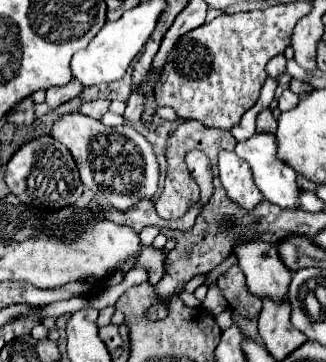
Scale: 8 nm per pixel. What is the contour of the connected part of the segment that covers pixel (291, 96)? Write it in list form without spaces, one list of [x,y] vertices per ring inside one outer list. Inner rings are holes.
[[[286,89],[286,91],[280,95],[280,99],[278,99],[278,109],[280,109],[280,111],[294,109],[294,107],[298,105],[298,101],[300,101],[300,97],[298,97],[296,93],[292,93],[290,89]]]

